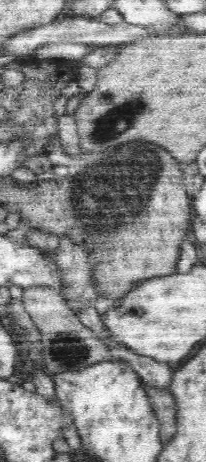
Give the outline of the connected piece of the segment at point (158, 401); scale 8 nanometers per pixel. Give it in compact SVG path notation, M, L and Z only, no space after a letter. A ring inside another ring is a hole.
M142 381L142 387L146 389L146 394L150 399L153 411L156 413L160 423L160 442L168 444L177 428L177 406L175 398L169 388L152 388L149 384Z

